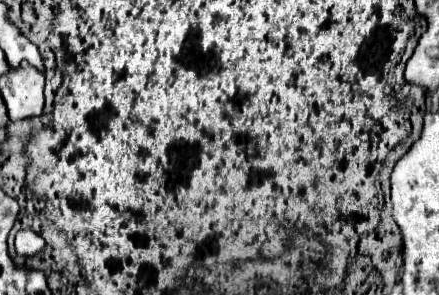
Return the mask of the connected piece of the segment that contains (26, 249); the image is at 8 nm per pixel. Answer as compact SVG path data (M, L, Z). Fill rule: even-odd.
M30 229L18 231L18 235L16 235L16 253L18 255L32 257L32 255L40 253L44 247L46 247L46 241L38 233L34 233Z

